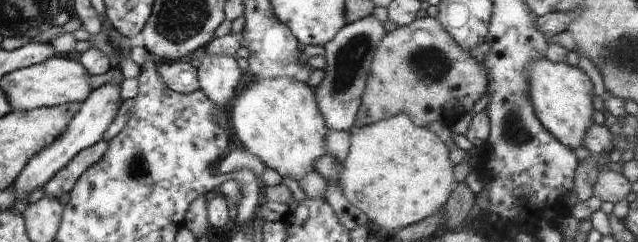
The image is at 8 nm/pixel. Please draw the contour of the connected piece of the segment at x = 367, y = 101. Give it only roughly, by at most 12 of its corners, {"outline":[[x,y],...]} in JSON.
{"outline":[[437,19],[386,33],[354,127],[451,129],[488,91]]}

